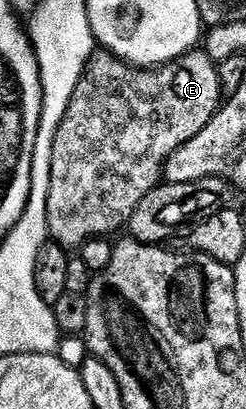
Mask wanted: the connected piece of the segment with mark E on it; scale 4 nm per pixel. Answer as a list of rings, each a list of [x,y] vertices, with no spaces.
[[[99,51],[92,56],[81,75],[81,83],[77,83],[77,91],[69,103],[69,111],[65,111],[65,119],[57,127],[57,135],[53,139],[53,155],[51,156],[51,178],[49,179],[49,199],[47,200],[47,232],[50,240],[56,245],[63,246],[68,251],[78,250],[86,241],[106,238],[107,233],[114,229],[123,229],[128,224],[133,211],[137,211],[137,203],[149,195],[156,185],[160,184],[163,166],[167,160],[179,150],[182,145],[189,143],[193,135],[197,135],[214,118],[221,108],[221,90],[219,88],[219,71],[216,62],[212,61],[207,52],[192,51],[183,57],[178,57],[168,65],[155,68],[137,69],[112,57],[106,51]]]

